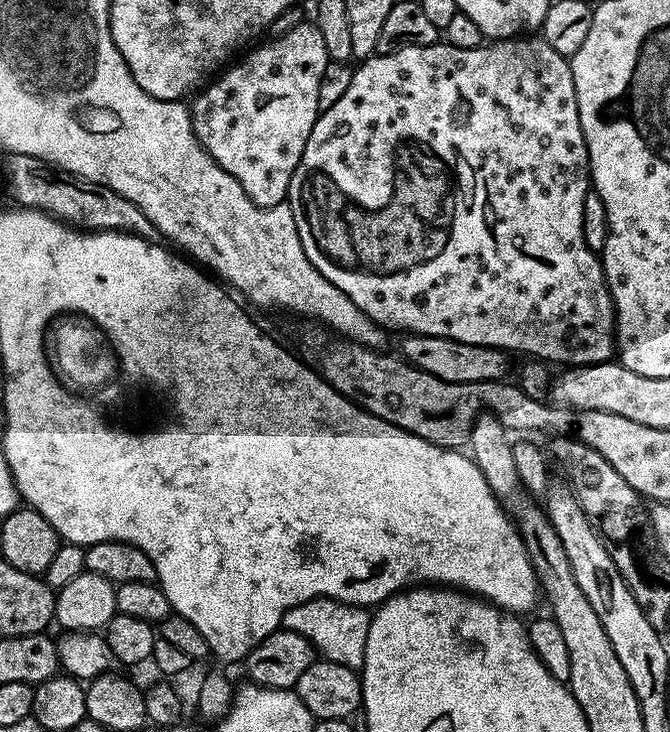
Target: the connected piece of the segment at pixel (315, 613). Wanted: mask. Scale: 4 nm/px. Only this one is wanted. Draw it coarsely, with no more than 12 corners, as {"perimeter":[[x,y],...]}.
{"perimeter":[[321,598],[283,627],[323,659],[364,667],[369,609]]}

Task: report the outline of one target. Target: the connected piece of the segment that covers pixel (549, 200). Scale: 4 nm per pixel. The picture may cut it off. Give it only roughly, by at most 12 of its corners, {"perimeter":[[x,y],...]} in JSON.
{"perimeter":[[373,54],[290,178],[400,334],[607,364],[569,57]]}

